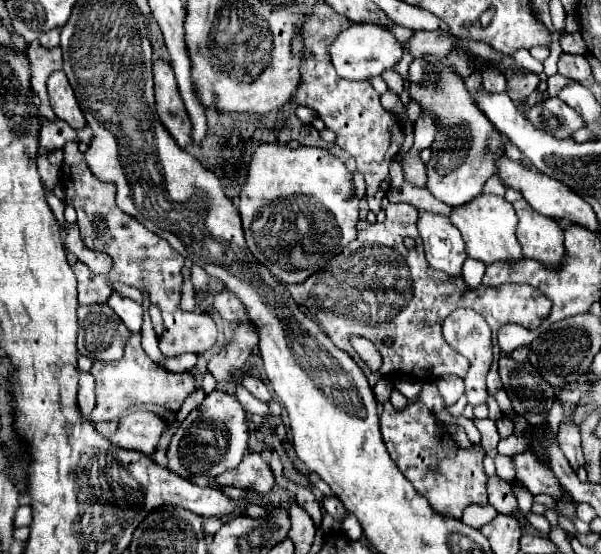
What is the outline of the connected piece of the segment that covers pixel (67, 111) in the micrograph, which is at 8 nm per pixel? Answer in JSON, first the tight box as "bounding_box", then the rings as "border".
{"bounding_box":[47,70,85,130],"border":[[[61,70],[53,72],[47,80],[47,90],[49,90],[51,108],[57,114],[57,118],[65,120],[75,130],[81,130],[85,126],[85,116],[79,110],[79,104],[75,100],[73,88],[69,86],[69,80],[67,80],[65,72],[61,72]]]}

